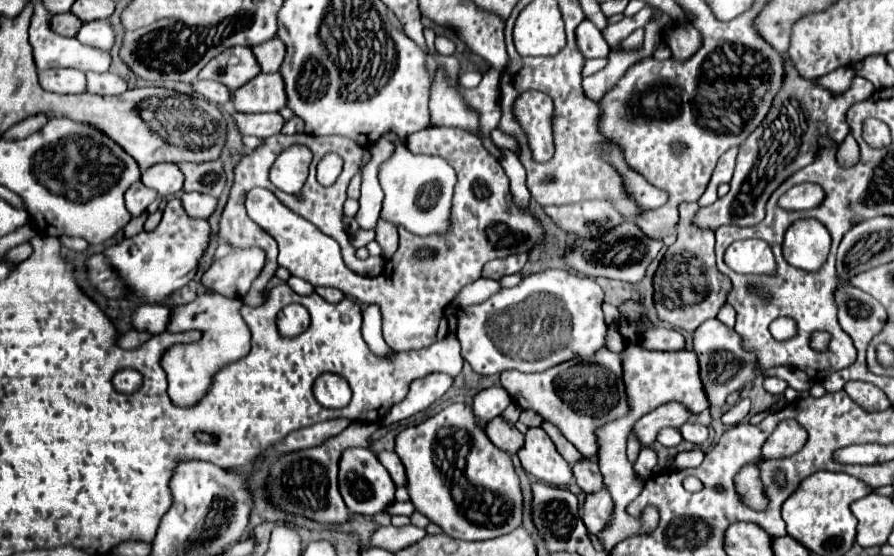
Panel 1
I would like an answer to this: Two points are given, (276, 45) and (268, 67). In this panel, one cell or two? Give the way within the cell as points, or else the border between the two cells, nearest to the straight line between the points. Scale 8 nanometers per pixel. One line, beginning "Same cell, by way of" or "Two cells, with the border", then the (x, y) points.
Same cell, by way of (269, 54)

